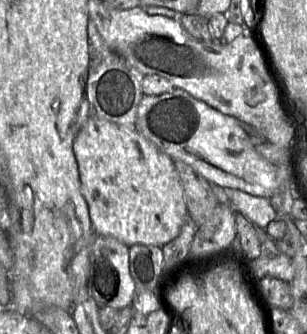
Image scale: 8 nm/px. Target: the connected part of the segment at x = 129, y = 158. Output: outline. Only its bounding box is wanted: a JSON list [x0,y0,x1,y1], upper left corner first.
[73,115,188,247]

